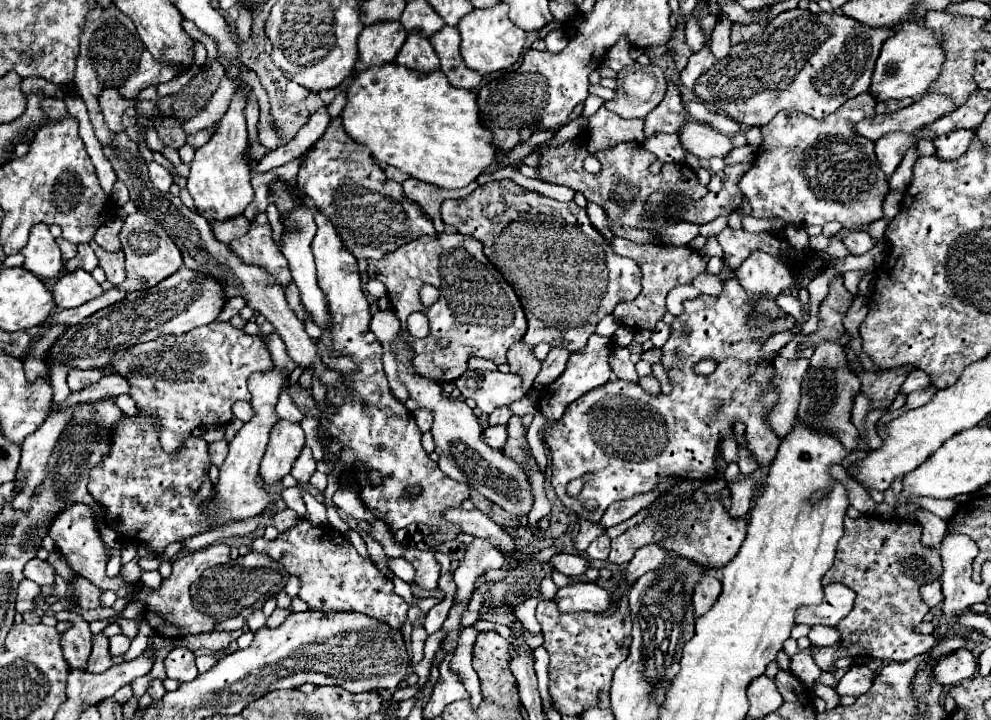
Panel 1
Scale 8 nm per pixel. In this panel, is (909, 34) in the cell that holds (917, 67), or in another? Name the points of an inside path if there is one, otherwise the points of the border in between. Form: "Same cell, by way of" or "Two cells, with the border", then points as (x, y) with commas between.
Same cell, by way of (913, 68)

